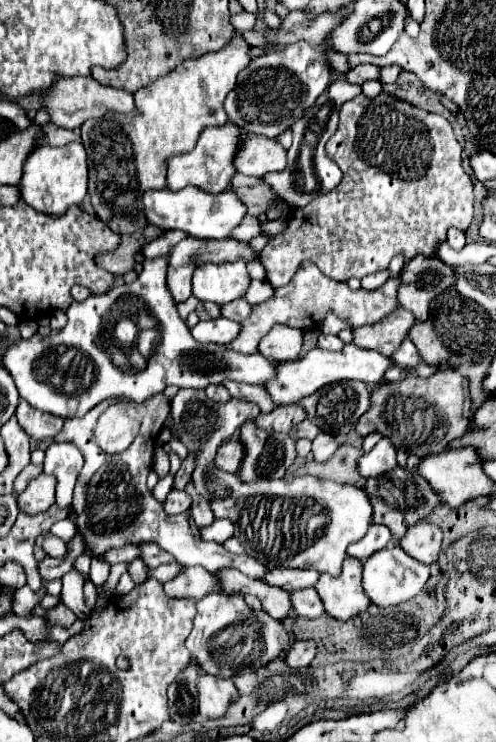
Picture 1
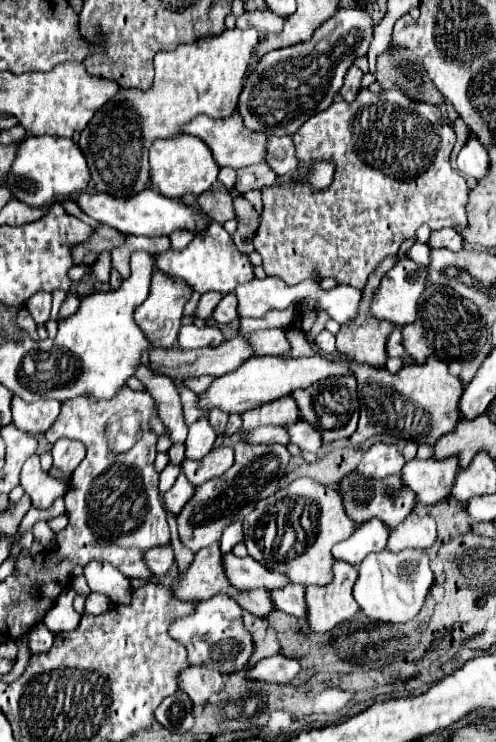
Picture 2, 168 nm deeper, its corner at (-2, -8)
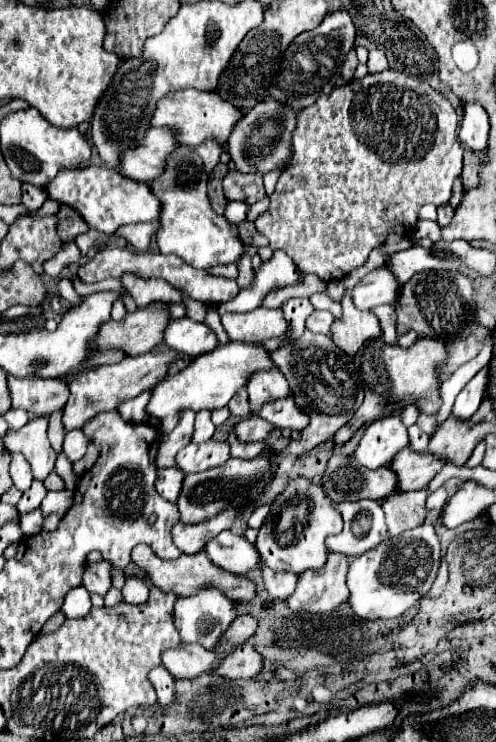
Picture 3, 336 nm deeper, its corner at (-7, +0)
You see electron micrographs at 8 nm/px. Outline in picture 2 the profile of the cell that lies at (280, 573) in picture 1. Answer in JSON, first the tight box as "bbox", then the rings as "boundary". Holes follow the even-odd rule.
{"bbox":[223,553,291,591],"boundary":[[[233,553],[223,555],[225,573],[231,581],[231,585],[239,591],[253,591],[253,589],[283,589],[291,581],[275,571],[265,569],[261,563],[257,563],[253,557],[235,557]]]}

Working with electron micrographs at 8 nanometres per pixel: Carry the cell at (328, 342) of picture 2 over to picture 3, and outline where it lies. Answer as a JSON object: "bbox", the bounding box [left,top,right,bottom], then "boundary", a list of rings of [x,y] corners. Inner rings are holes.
{"bbox":[306,309,334,335],"boundary":[[[314,309],[308,315],[308,319],[306,319],[306,327],[312,333],[324,333],[324,335],[328,335],[328,329],[332,327],[332,321],[334,321],[334,317],[332,317],[330,311],[318,311],[318,309]]]}

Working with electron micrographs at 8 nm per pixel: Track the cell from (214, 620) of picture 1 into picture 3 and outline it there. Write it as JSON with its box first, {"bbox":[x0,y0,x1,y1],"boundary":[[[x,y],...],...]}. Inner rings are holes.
{"bbox":[172,589,236,649],"boundary":[[[206,589],[192,597],[178,597],[174,603],[172,619],[180,633],[180,639],[184,643],[200,643],[206,649],[214,649],[216,639],[228,629],[228,625],[236,617],[236,611],[232,609],[232,605],[234,601],[228,601],[228,597],[224,597],[218,589]]]}

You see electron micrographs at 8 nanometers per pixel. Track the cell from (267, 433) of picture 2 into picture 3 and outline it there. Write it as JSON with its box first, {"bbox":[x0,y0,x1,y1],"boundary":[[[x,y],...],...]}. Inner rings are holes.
{"bbox":[232,415,272,443],"boundary":[[[252,415],[248,419],[240,419],[232,427],[232,433],[242,443],[248,443],[248,441],[264,441],[270,435],[270,431],[272,431],[272,427],[266,421],[260,421],[260,417],[256,417],[256,415]]]}

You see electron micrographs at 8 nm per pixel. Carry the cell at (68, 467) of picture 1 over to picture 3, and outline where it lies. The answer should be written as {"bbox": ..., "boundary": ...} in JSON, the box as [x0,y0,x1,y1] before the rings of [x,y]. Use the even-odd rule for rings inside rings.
{"bbox":[64,431,88,463],"boundary":[[[68,431],[64,437],[64,455],[74,463],[84,457],[86,445],[88,445],[88,439],[84,437],[82,431]]]}

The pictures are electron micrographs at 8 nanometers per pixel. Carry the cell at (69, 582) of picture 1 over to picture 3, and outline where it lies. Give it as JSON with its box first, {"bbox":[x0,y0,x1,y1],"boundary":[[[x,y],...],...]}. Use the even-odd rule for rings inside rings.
{"bbox":[40,489,72,517],"boundary":[[[62,489],[62,491],[50,491],[42,505],[40,505],[40,511],[42,511],[42,517],[46,517],[46,513],[58,513],[58,515],[64,515],[70,505],[72,505],[72,491],[68,489]]]}

